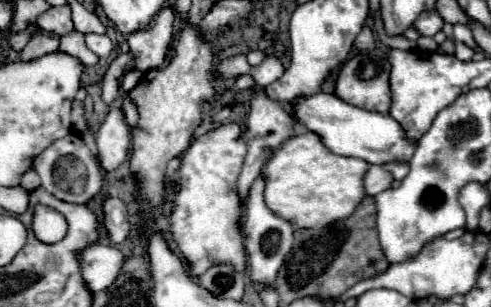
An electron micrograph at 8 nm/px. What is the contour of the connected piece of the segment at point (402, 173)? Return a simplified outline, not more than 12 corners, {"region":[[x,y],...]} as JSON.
{"region":[[388,163],[386,171],[402,181],[410,167],[406,163]]}

